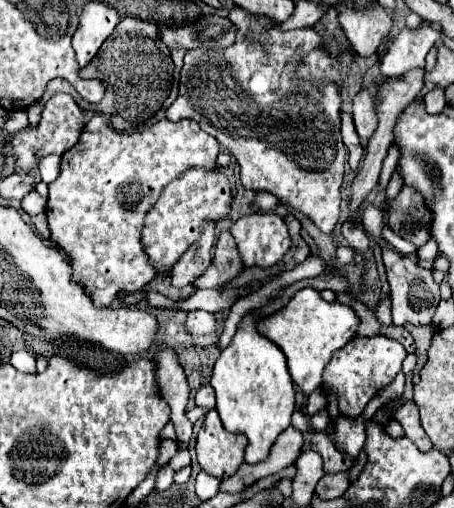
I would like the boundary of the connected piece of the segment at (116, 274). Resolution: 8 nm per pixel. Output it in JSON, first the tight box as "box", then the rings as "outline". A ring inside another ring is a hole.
{"box":[45,114,219,308],"outline":[[[95,114],[87,122],[79,142],[67,154],[63,154],[61,174],[49,184],[49,200],[45,214],[51,228],[51,240],[71,260],[71,280],[89,292],[93,306],[105,308],[119,294],[141,292],[157,276],[151,262],[147,262],[147,252],[143,250],[141,242],[141,228],[147,210],[155,206],[159,194],[163,192],[163,186],[179,178],[183,170],[191,170],[191,166],[215,170],[219,146],[219,140],[203,132],[195,120],[171,122],[163,118],[142,132],[130,134],[109,128],[107,118],[101,114]]]}

